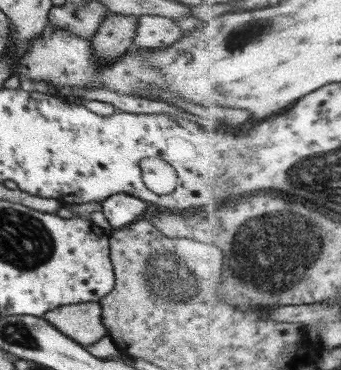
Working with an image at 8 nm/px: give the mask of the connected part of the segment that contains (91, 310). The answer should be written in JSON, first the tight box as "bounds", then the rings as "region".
{"bounds":[44,302,107,347],"region":[[[99,302],[64,305],[46,312],[44,318],[85,347],[98,342],[107,334]]]}

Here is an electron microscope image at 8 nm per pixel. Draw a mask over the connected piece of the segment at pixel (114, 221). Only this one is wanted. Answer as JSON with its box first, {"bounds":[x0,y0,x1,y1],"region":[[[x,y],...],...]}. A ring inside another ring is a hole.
{"bounds":[101,194,149,230],"region":[[[114,194],[101,202],[101,211],[105,219],[116,230],[138,220],[148,205],[149,203],[145,200],[129,194]]]}

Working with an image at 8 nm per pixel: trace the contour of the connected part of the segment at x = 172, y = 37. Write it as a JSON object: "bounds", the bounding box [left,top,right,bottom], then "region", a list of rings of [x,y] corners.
{"bounds":[133,15,183,49],"region":[[[144,15],[139,17],[133,48],[161,49],[169,47],[183,37],[183,30],[175,19]]]}

